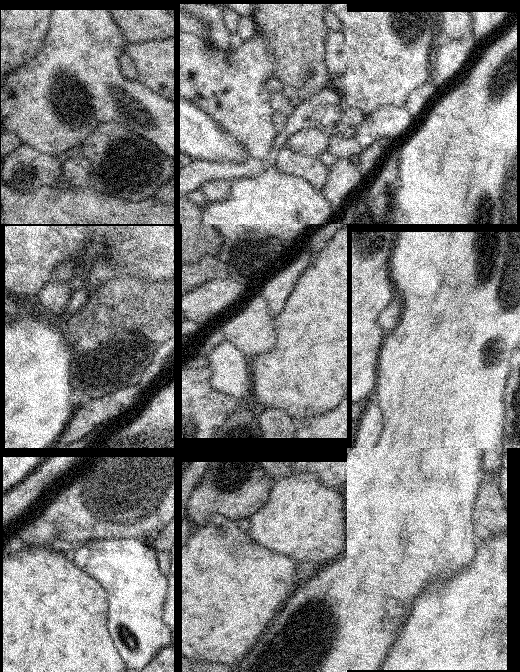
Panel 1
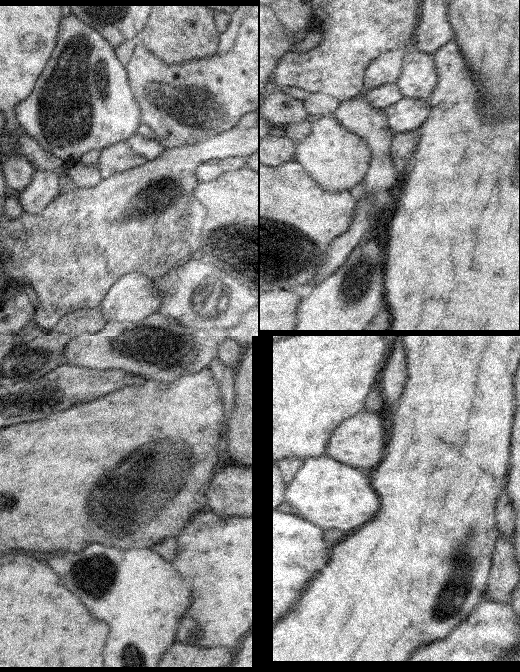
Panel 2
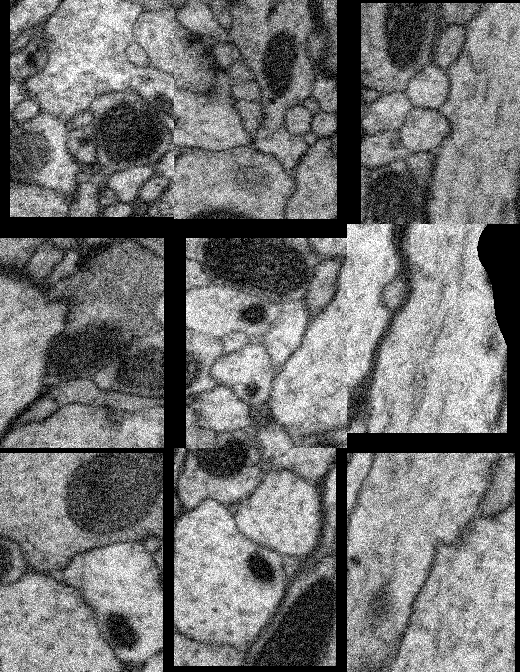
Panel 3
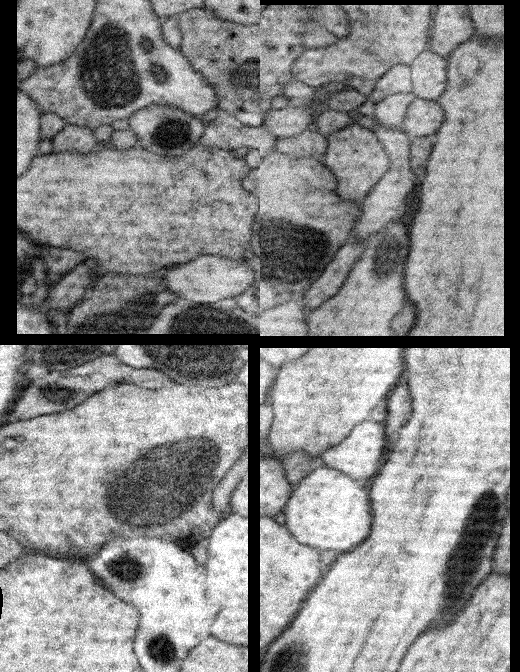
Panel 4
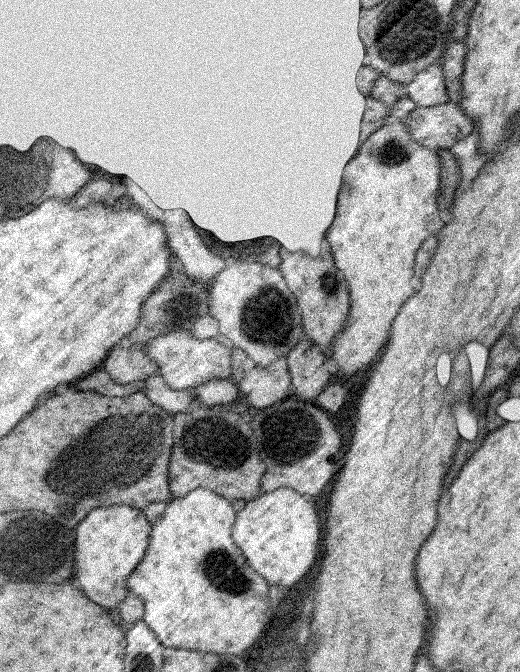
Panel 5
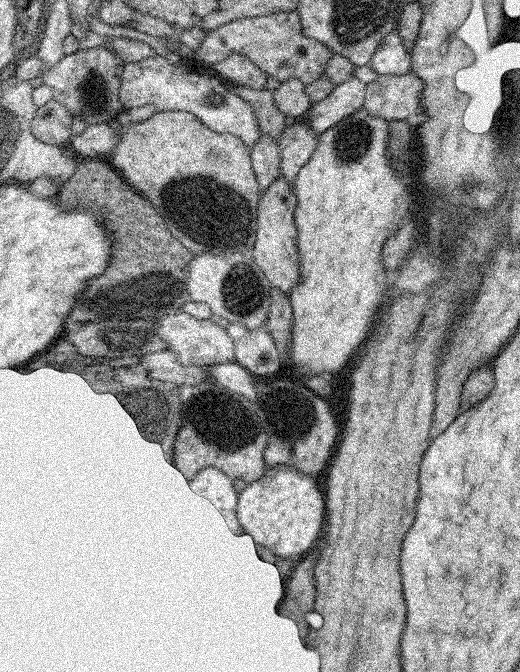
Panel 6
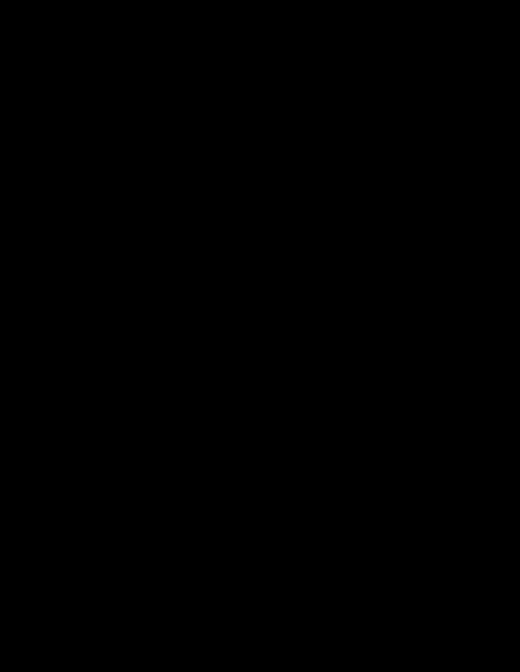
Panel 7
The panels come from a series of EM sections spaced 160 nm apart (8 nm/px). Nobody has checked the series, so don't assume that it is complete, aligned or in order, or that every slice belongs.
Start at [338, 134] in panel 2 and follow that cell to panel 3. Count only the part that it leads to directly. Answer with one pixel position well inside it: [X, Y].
[320, 180]

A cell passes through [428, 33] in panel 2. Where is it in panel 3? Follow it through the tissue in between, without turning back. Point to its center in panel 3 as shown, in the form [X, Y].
[450, 49]

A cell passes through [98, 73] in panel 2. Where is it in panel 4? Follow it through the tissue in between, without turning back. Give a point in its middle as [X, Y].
[125, 66]

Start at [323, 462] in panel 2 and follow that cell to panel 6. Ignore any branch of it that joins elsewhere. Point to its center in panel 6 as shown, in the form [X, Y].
[286, 510]

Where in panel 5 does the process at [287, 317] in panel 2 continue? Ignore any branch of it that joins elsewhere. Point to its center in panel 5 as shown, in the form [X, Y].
[185, 363]

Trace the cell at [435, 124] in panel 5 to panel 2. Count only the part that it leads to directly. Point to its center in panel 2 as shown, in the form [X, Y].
[407, 115]

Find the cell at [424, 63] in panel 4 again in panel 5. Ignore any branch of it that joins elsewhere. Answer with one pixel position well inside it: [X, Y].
[428, 89]

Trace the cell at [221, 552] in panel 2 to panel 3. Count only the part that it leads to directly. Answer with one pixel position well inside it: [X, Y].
[226, 587]

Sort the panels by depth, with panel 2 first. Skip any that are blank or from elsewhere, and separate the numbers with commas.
2, 4, 1, 3, 6, 5

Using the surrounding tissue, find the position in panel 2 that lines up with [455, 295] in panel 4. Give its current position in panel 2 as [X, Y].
[444, 284]

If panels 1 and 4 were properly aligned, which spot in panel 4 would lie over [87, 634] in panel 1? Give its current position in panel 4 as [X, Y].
[104, 638]

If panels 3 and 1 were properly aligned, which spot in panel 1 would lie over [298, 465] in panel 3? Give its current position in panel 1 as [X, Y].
[309, 473]

